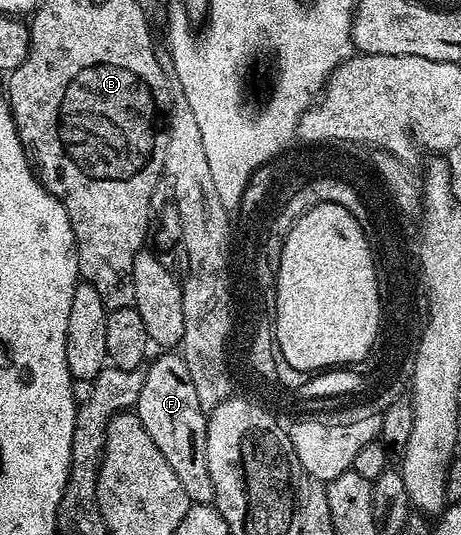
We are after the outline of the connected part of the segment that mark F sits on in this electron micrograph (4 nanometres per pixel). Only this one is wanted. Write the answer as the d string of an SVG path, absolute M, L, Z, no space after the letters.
M161 353L151 363L145 367L145 380L135 413L139 421L143 421L143 429L147 429L159 453L163 453L167 465L171 465L175 477L179 477L190 504L212 504L215 485L211 485L211 473L207 473L207 412L199 405L191 372L177 353Z

